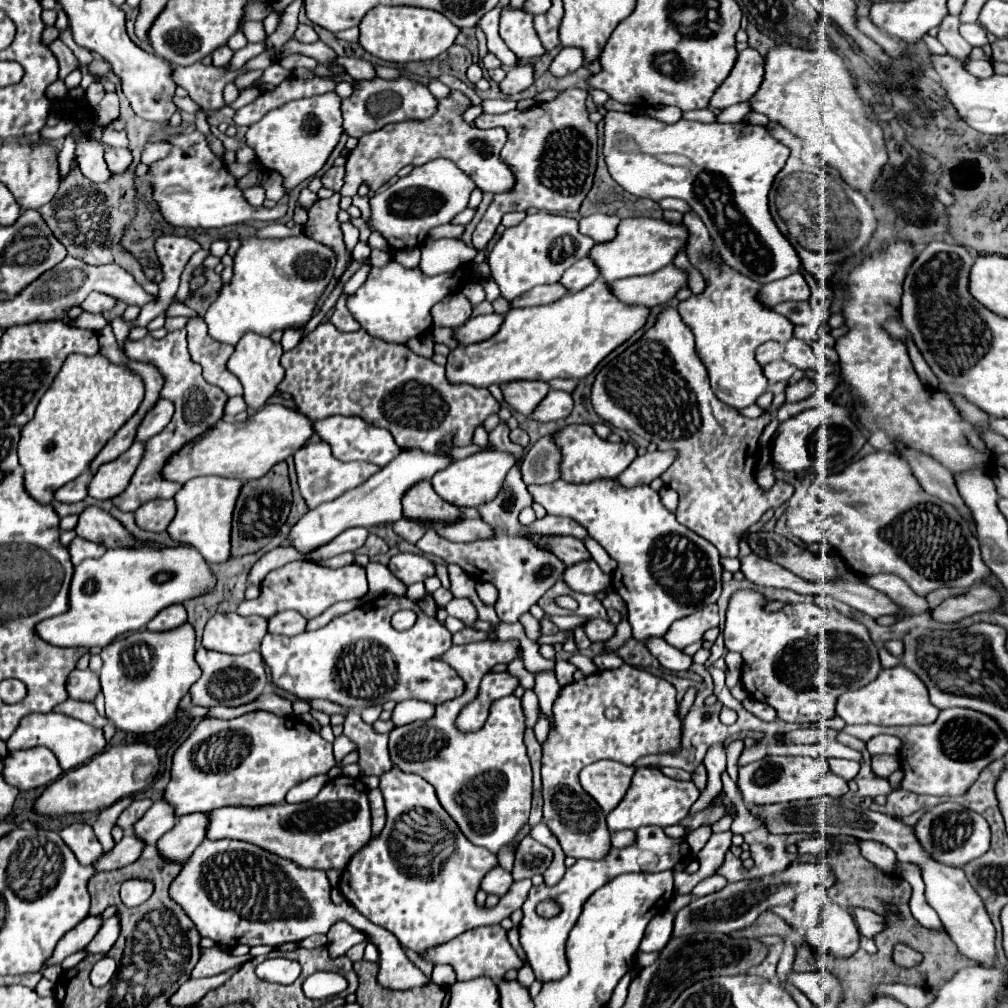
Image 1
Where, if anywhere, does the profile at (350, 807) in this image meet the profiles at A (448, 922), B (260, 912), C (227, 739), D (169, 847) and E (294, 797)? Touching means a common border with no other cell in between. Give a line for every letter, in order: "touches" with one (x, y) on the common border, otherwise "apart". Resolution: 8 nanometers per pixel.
A: touches (355, 854)
B: touches (267, 851)
C: touches (247, 806)
D: touches (207, 825)
E: touches (312, 797)

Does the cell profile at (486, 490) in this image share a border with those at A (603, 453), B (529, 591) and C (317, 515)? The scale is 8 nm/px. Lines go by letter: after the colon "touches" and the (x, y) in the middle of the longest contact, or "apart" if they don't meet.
A: apart
B: touches (506, 475)
C: touches (441, 469)

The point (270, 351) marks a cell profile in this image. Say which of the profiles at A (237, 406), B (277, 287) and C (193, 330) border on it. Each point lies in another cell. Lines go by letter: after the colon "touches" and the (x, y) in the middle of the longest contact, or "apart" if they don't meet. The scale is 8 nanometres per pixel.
A: touches (245, 402)
B: touches (253, 331)
C: touches (233, 373)

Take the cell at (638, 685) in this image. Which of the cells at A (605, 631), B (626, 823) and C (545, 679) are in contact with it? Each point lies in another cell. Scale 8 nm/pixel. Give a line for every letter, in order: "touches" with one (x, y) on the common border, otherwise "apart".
A: apart
B: touches (607, 824)
C: touches (553, 706)

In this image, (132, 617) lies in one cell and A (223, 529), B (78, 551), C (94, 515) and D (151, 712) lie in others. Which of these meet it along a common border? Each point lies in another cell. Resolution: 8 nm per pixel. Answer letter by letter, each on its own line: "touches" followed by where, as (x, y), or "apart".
A: touches (197, 551)
B: touches (91, 557)
C: touches (125, 546)
D: touches (122, 635)

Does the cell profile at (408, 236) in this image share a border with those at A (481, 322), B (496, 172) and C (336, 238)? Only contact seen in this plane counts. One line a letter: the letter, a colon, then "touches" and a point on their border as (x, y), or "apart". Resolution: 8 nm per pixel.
A: apart
B: touches (455, 165)
C: apart

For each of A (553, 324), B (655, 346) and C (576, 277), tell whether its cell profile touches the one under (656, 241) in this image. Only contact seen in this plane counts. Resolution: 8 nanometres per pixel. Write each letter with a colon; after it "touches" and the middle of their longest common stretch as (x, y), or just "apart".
A: touches (605, 279)
B: apart
C: touches (595, 264)

